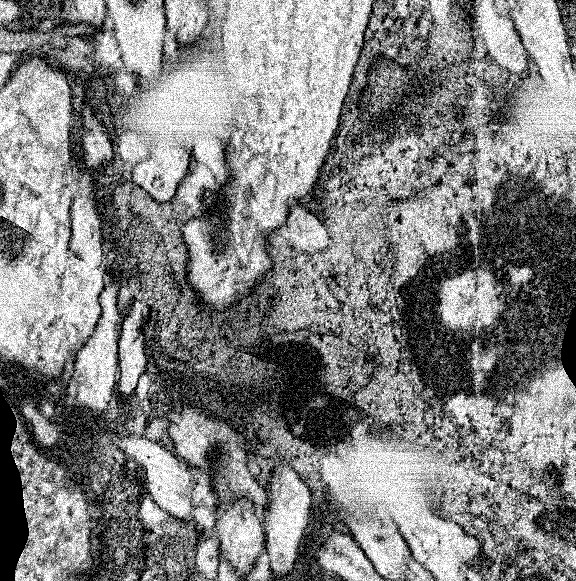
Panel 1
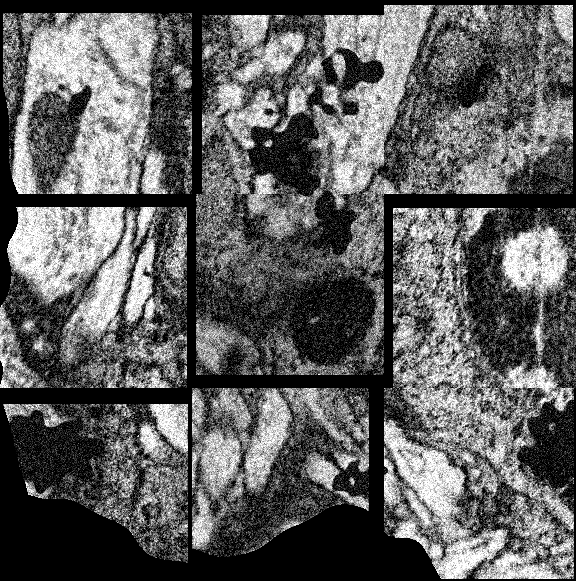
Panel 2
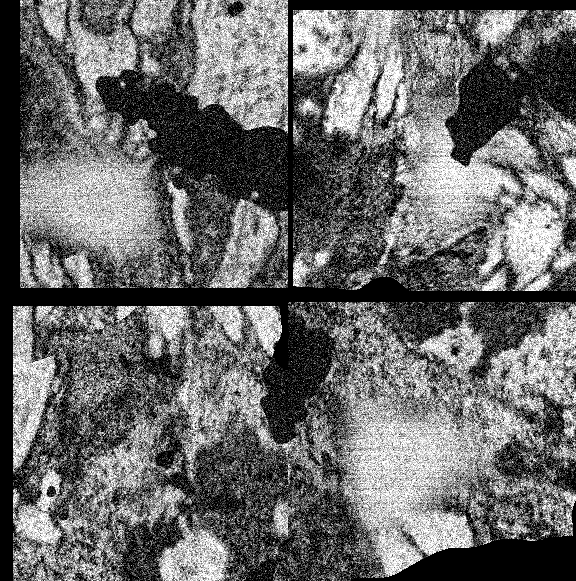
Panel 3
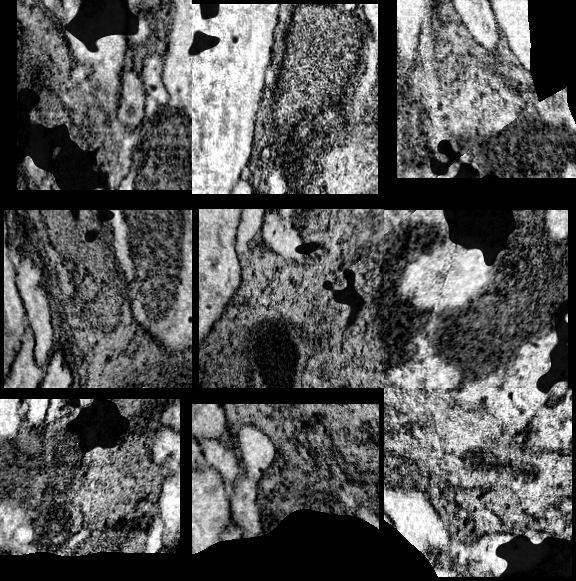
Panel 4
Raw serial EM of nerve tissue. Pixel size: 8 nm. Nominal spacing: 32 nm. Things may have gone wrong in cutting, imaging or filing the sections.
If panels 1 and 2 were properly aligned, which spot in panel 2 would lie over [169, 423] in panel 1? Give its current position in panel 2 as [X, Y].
[174, 345]

